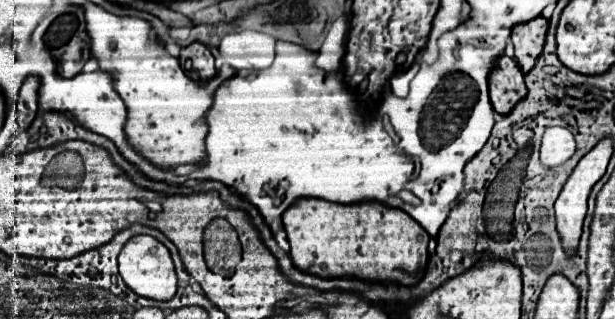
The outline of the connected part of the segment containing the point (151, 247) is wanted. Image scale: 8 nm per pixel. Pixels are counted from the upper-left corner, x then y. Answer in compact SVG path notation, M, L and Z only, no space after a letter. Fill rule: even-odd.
M134 235L128 239L124 249L118 255L118 265L120 265L120 275L124 283L138 295L154 301L166 301L172 299L176 293L176 271L174 263L170 257L170 251L164 243L160 243L152 235Z

